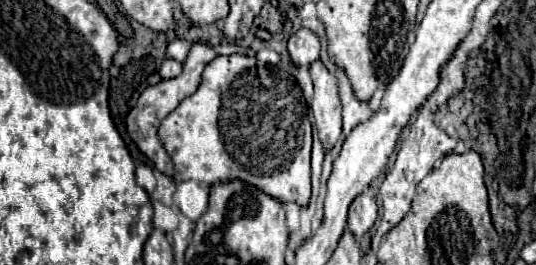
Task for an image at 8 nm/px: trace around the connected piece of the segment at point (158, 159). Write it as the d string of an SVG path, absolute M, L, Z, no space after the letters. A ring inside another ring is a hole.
M203 43L193 44L191 50L189 50L187 60L183 62L183 72L181 72L181 76L177 76L177 78L173 78L173 80L163 80L163 82L157 84L157 86L149 86L149 88L139 96L135 108L127 114L127 132L129 132L129 136L135 140L135 144L139 146L139 150L141 150L147 158L153 160L155 168L157 168L159 172L167 174L167 176L173 176L173 164L171 164L171 158L169 158L169 154L165 152L163 144L161 144L159 138L157 138L157 128L159 128L161 120L163 120L171 110L175 110L183 98L191 96L191 94L197 90L199 80L201 80L201 74L203 74L203 68L216 56L217 54L209 45Z

